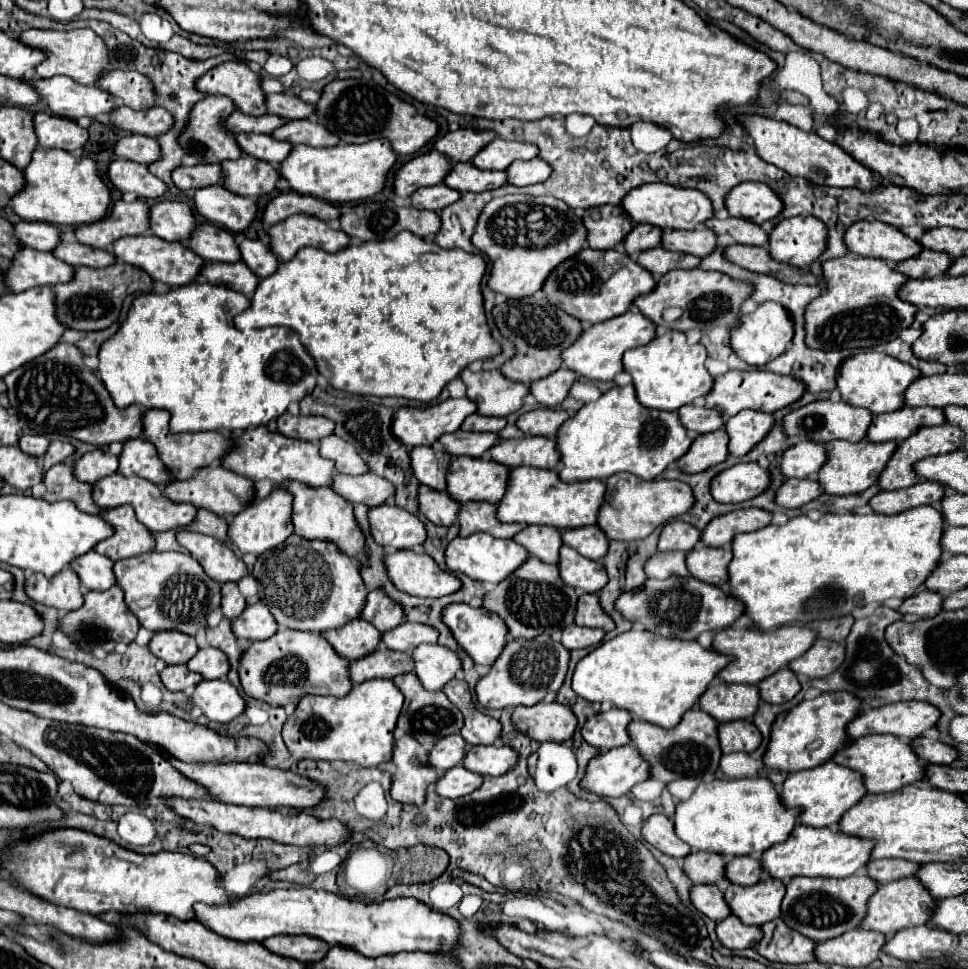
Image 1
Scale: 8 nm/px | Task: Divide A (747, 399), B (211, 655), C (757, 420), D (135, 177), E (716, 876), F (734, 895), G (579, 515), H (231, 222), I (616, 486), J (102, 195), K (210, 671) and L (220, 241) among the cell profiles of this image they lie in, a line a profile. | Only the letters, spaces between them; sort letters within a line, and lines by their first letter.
A
B K
C
D
E
F
G
H
I
J
L

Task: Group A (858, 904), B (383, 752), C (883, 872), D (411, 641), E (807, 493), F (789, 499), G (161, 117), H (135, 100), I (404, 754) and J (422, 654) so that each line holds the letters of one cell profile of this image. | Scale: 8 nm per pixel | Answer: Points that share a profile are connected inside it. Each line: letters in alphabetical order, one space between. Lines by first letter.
A
B
C
D
E F
G
H
I
J

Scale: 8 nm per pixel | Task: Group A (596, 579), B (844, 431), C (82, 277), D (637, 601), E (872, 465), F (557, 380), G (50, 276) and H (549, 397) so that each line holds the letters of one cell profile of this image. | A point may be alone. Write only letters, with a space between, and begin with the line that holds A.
A
B
C
D
E
F H
G

